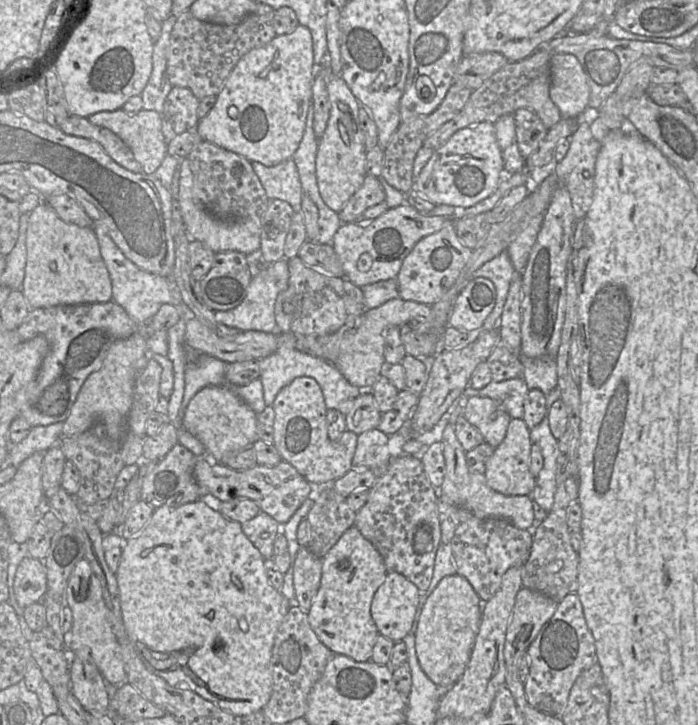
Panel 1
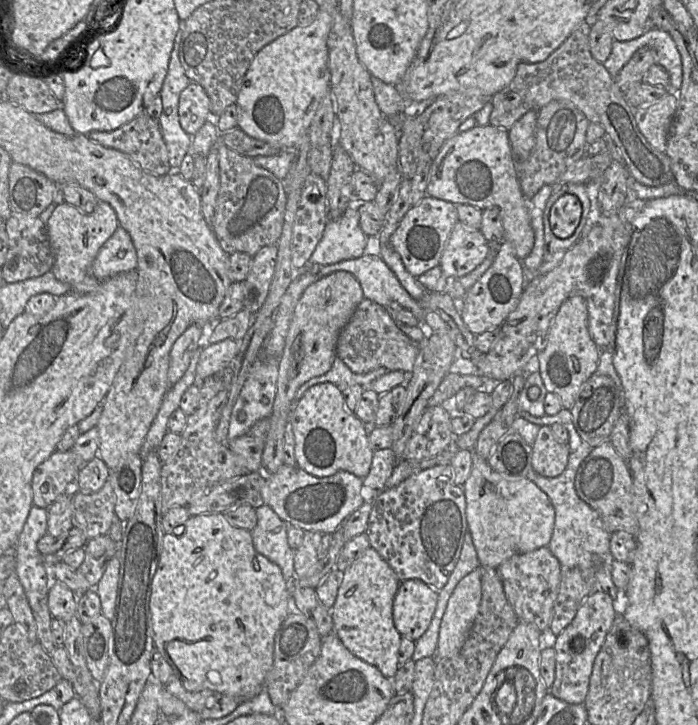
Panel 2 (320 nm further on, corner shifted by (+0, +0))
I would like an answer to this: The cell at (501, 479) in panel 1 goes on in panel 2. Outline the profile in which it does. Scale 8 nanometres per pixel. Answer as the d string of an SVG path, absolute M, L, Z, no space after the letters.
M541 426L532 445L532 468L547 478L559 476L567 467L569 446L556 440L551 427Z

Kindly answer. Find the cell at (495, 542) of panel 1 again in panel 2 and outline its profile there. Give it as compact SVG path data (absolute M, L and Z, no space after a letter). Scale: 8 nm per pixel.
M548 546L514 555L500 564L496 571L519 622L535 626L540 633L549 631L553 605L559 592L561 566Z

